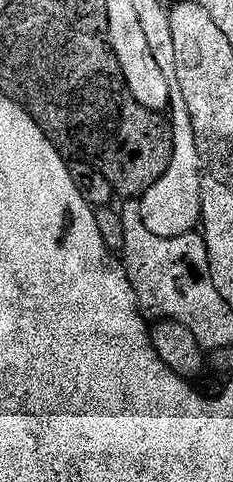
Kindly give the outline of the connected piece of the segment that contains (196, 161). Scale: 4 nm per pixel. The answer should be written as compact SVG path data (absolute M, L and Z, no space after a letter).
M175 101L172 106L174 118L174 152L168 164L168 172L152 184L146 193L141 195L140 205L144 224L156 236L175 238L191 233L202 220L202 195L204 193L204 159L202 149L194 135L194 124L186 104Z

